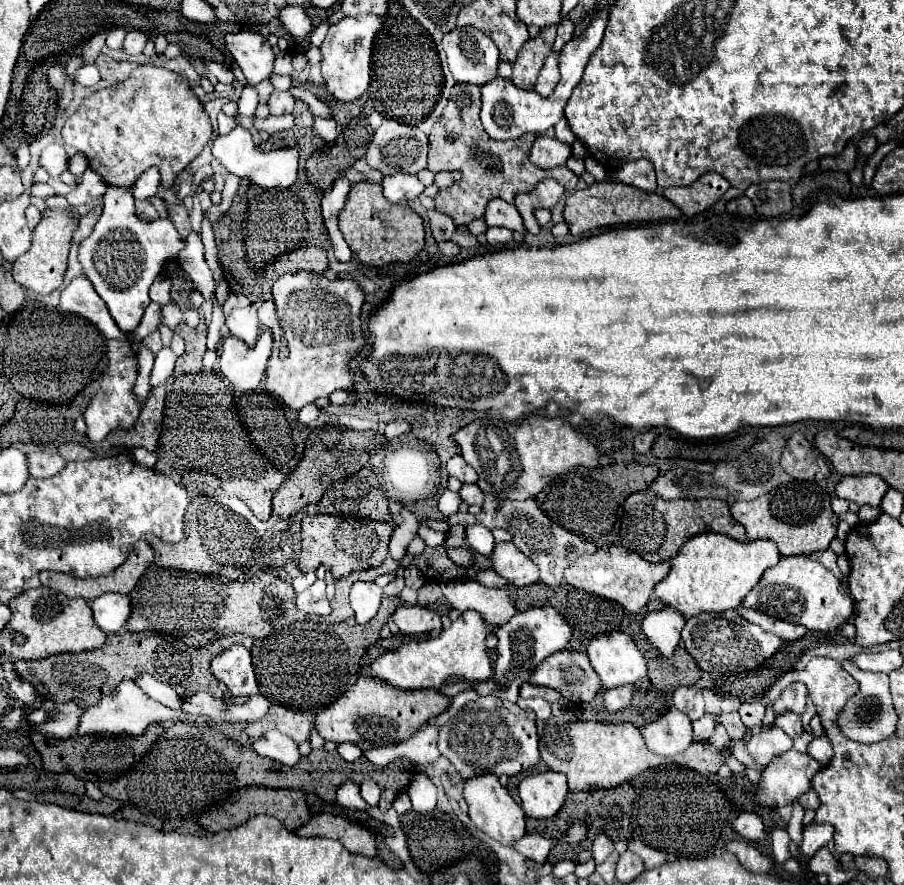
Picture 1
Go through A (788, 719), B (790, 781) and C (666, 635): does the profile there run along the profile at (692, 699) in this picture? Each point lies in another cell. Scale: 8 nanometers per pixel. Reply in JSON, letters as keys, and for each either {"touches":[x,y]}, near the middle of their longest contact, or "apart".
{"A":"apart","B":"apart","C":"apart"}

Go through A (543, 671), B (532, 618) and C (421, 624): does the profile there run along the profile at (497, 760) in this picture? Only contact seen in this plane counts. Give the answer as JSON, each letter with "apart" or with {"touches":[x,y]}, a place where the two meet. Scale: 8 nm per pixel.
{"A":"apart","B":{"touches":[499,698]},"C":"apart"}

